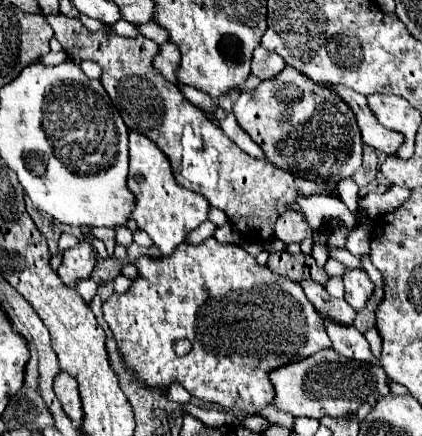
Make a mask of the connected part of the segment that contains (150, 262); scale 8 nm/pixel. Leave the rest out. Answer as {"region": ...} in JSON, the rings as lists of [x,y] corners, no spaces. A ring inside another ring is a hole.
{"region":[[[208,237],[200,245],[180,243],[168,257],[142,255],[128,261],[125,247],[116,247],[114,253],[124,263],[132,263],[138,269],[138,277],[132,279],[126,293],[114,293],[102,305],[102,313],[114,333],[126,371],[150,391],[166,393],[172,383],[180,383],[192,397],[254,415],[274,403],[276,393],[270,381],[272,369],[332,347],[324,333],[322,319],[304,295],[300,283],[272,273],[238,245],[224,245],[214,237]],[[178,339],[188,339],[192,343],[192,351],[184,357],[176,357],[172,351],[172,345]]]}

